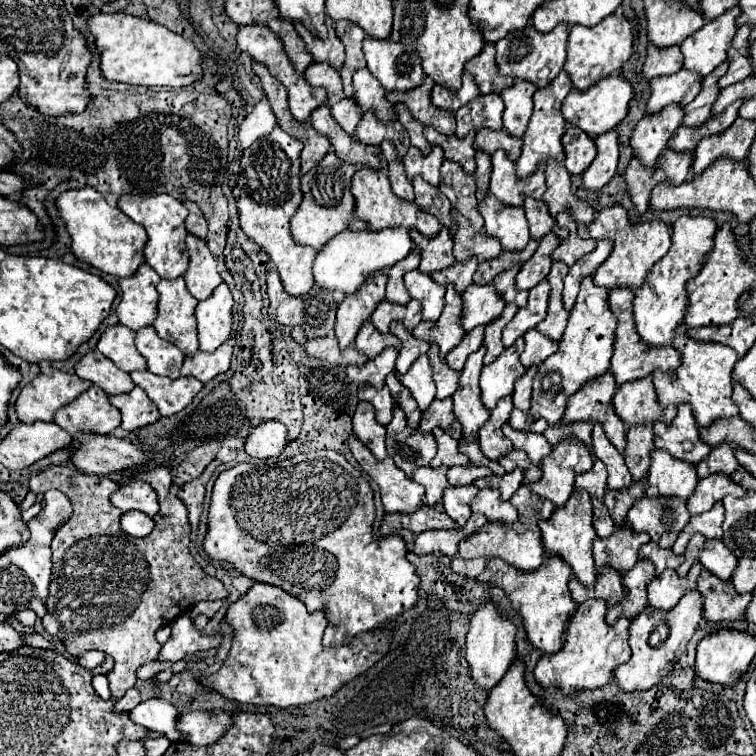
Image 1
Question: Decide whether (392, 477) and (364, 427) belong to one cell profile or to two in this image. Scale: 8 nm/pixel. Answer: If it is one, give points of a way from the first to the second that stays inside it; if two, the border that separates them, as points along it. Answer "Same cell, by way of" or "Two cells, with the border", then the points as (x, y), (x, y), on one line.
Two cells, with the border (352, 436), (355, 436), (365, 447), (368, 447), (369, 451), (379, 461), (384, 461), (388, 456)

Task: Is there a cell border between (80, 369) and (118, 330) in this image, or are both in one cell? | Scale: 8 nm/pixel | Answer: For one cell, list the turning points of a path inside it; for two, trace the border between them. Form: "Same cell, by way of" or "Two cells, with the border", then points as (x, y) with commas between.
Two cells, with the border (96, 348), (105, 357), (111, 359), (120, 370), (129, 372)

